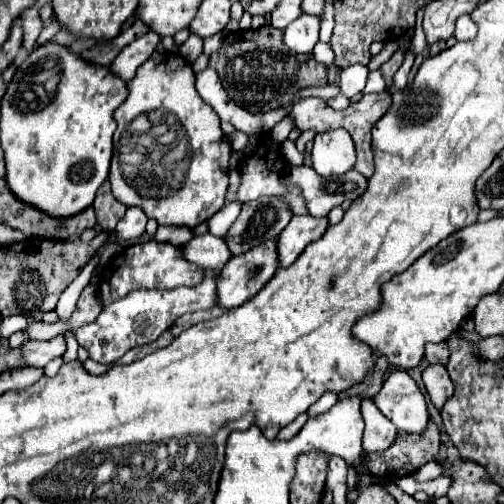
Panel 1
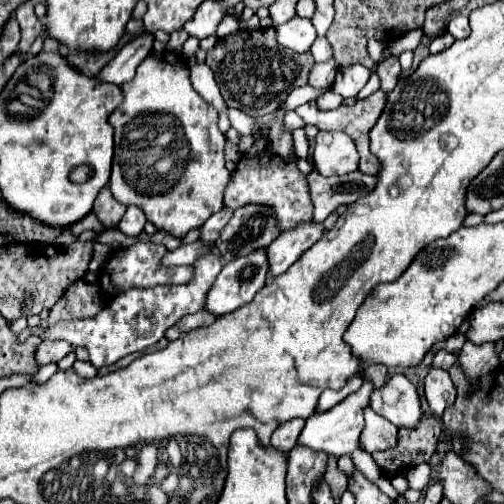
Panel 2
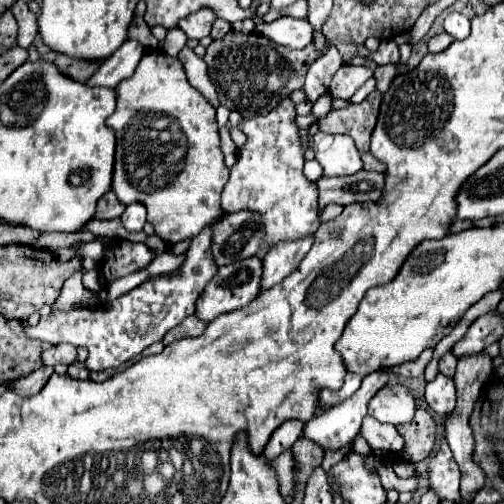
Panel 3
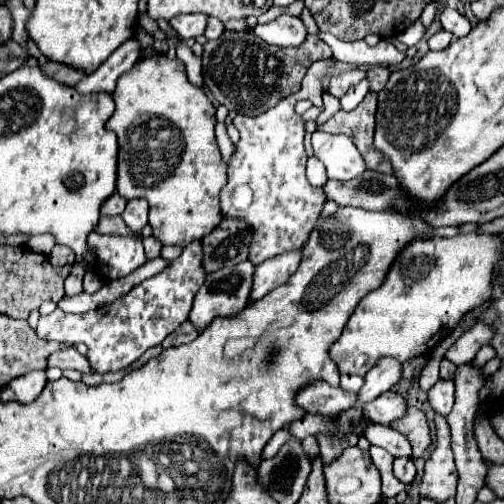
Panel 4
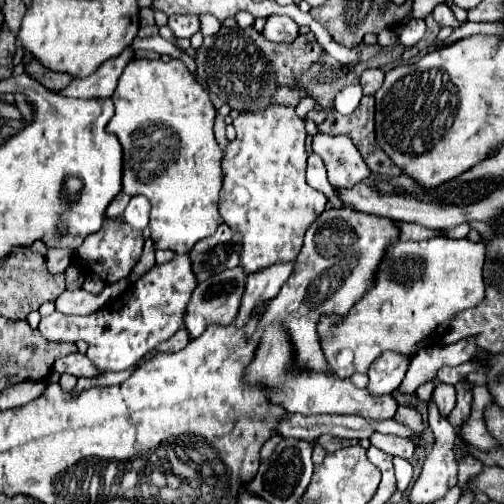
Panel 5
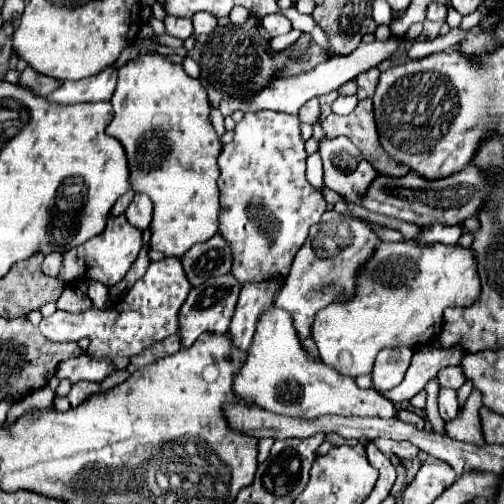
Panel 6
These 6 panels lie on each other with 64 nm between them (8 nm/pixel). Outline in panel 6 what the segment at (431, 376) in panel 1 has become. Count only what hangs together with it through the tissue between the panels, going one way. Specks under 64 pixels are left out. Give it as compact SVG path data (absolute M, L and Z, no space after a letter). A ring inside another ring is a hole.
M440 388L440 394L438 394L438 408L440 408L440 416L448 422L448 420L454 420L456 414L458 414L458 400L456 400L456 390L450 390L450 388Z

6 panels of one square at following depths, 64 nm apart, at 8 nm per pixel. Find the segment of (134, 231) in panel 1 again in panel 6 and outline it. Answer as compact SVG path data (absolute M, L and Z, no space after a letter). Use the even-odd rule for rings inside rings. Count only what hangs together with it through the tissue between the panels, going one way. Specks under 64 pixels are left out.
M136 194L126 210L126 218L132 226L146 230L152 220L152 200L146 194Z

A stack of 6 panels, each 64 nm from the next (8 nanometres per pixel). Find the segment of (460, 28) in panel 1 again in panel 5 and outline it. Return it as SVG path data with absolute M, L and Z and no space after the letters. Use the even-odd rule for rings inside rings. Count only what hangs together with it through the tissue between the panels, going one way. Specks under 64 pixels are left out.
M438 4L434 10L432 10L432 16L434 20L440 24L440 26L450 26L452 30L458 30L462 26L462 22L456 20L454 12L446 6L446 4Z

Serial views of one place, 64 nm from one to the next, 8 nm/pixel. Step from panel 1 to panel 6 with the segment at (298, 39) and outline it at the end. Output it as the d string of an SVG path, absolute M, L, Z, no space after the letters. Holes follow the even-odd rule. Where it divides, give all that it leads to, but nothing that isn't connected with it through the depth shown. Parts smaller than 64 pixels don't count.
M270 14L270 16L266 16L262 20L262 26L270 34L270 38L288 34L292 30L292 24L290 24L290 20L284 14Z

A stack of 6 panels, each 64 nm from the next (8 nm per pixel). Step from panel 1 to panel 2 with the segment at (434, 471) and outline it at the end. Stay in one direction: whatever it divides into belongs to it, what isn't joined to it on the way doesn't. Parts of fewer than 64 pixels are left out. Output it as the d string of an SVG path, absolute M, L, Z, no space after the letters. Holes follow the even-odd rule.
M420 464L416 468L412 468L412 472L408 472L408 482L410 482L410 488L412 490L422 490L428 486L430 482L430 476L432 476L432 466L430 464Z

